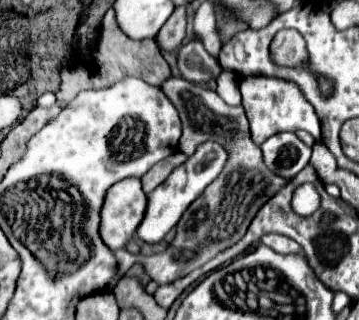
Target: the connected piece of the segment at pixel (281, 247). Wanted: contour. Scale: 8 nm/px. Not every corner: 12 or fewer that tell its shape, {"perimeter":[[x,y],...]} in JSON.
{"perimeter":[[280,233],[262,237],[278,253],[298,253],[300,245]]}

